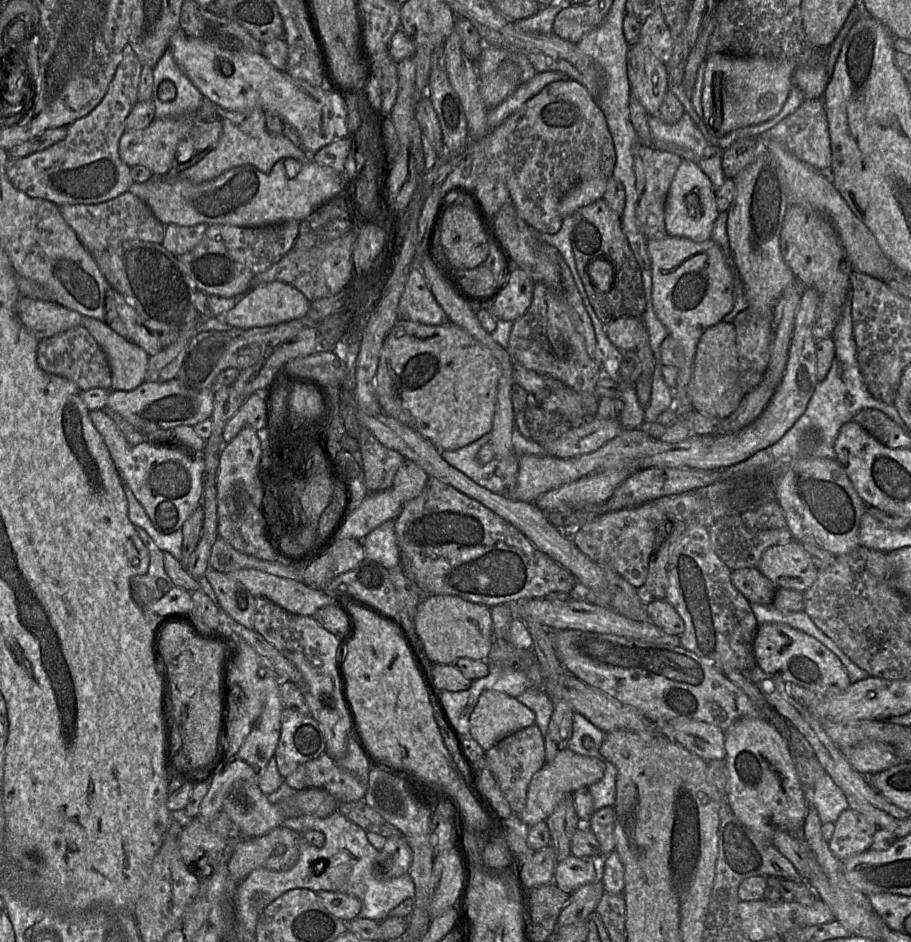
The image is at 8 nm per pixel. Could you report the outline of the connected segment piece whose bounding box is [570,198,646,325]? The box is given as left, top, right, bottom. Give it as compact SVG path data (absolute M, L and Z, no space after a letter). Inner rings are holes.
M603 198L577 209L572 216L574 222L570 240L576 269L598 319L606 325L624 316L642 317L646 307L646 299L641 271L623 233L620 216L609 208ZM598 258L608 260L614 269L614 283L607 293L598 291L592 285L587 273L588 264Z

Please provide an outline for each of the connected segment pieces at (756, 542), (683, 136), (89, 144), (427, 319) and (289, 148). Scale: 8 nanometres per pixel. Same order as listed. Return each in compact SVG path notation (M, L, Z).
M730 514L717 519L709 527L710 542L717 556L732 570L756 568L764 552L770 547L783 544L793 539L787 526L779 529L754 531L743 522L741 515Z
M685 113L674 124L665 123L658 114L650 116L648 125L653 142L687 148L698 160L703 158L704 150L709 145L694 121Z
M128 43L123 48L122 59L117 66L102 101L85 117L67 127L67 135L47 149L21 158L8 158L6 174L12 185L32 198L41 198L58 206L66 204L98 204L127 192L134 183L131 167L119 155L119 141L126 131L126 118L138 102L138 86L142 70L137 55Z
M417 266L411 269L401 297L398 306L399 320L433 326L448 322L446 313L435 299L422 271Z
M221 119L221 121L222 135L216 148L190 168L177 173L178 177L193 183L203 183L215 179L231 168L242 165L253 165L260 171L268 173L280 158L292 157L299 161L311 161L311 155L314 154L309 153L305 148L297 147L282 134L274 134L267 130L262 135L250 136L230 120Z

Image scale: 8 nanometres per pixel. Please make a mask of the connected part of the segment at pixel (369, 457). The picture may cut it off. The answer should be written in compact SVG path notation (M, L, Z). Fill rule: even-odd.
M366 427L361 429L360 449L368 493L390 489L396 472L405 460L404 456L382 445Z

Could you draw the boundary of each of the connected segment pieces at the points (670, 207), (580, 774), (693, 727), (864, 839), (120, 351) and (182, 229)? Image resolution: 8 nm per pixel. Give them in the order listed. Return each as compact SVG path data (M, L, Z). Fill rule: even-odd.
M683 160L675 173L666 199L665 228L667 235L688 238L695 242L709 240L719 213L716 189L710 179L697 162Z
M569 749L562 750L553 761L545 762L543 767L532 777L520 821L527 826L545 821L565 795L574 794L582 787L589 787L602 779L603 775L604 766L598 759L579 755Z
M686 718L654 723L661 735L706 761L726 758L726 732L715 725Z
M850 808L841 813L835 822L835 831L828 846L841 862L870 849L878 827L864 815Z
M82 316L82 326L88 330L106 354L111 370L111 390L132 391L145 382L149 359L145 350L113 331L105 322L95 318Z
M168 224L161 244L166 250L178 257L197 246L207 228L207 224L198 224L196 226Z

